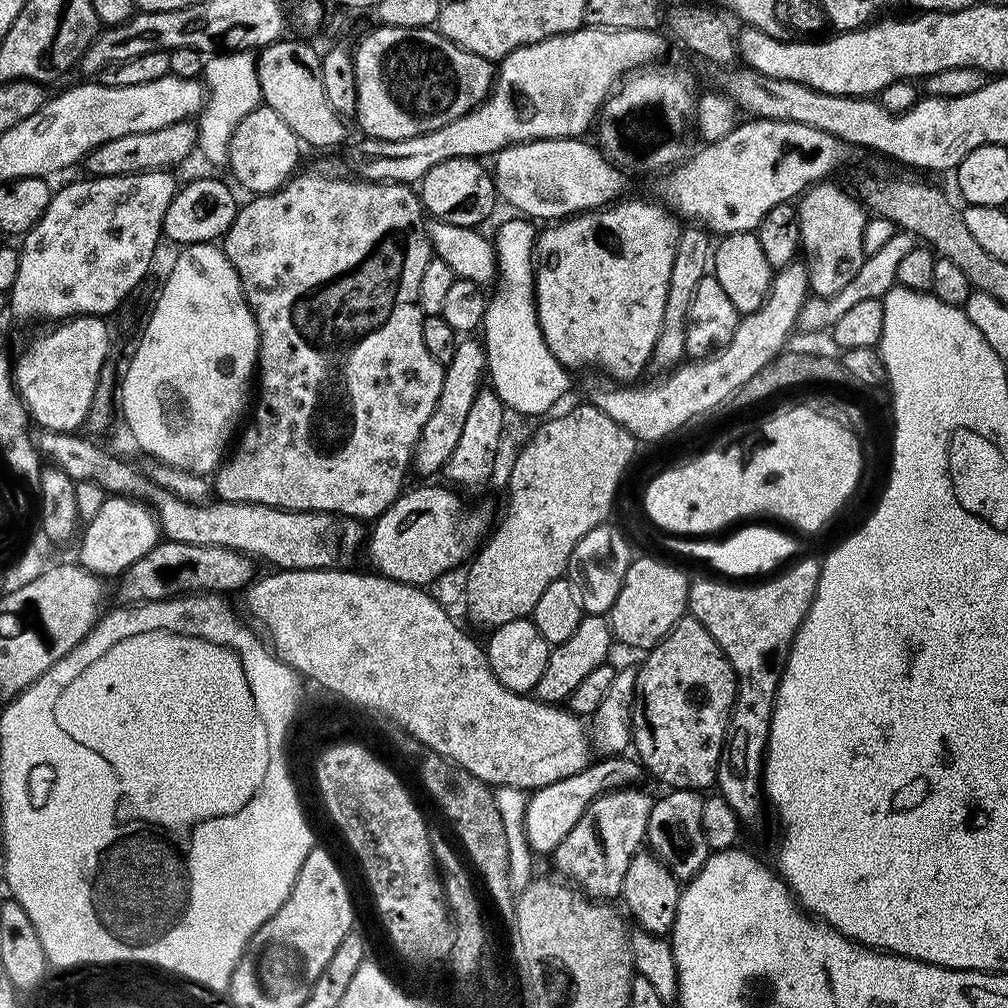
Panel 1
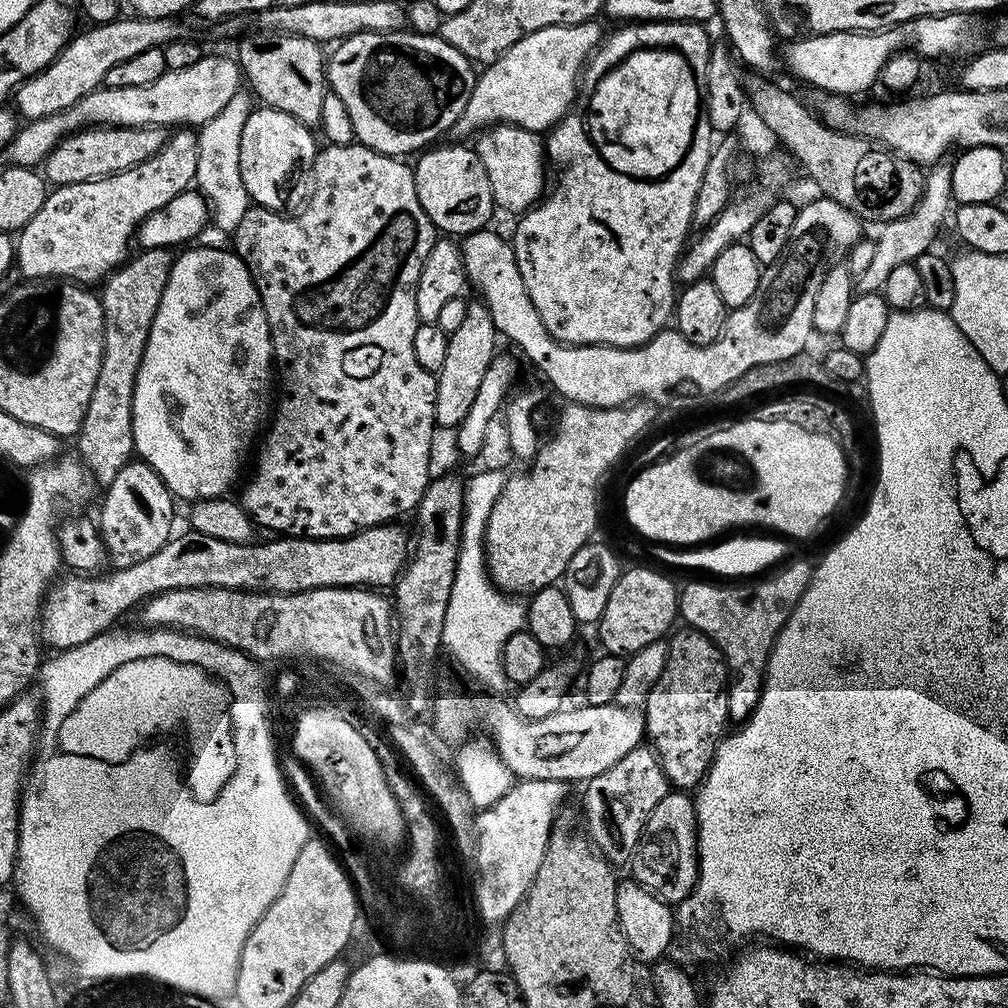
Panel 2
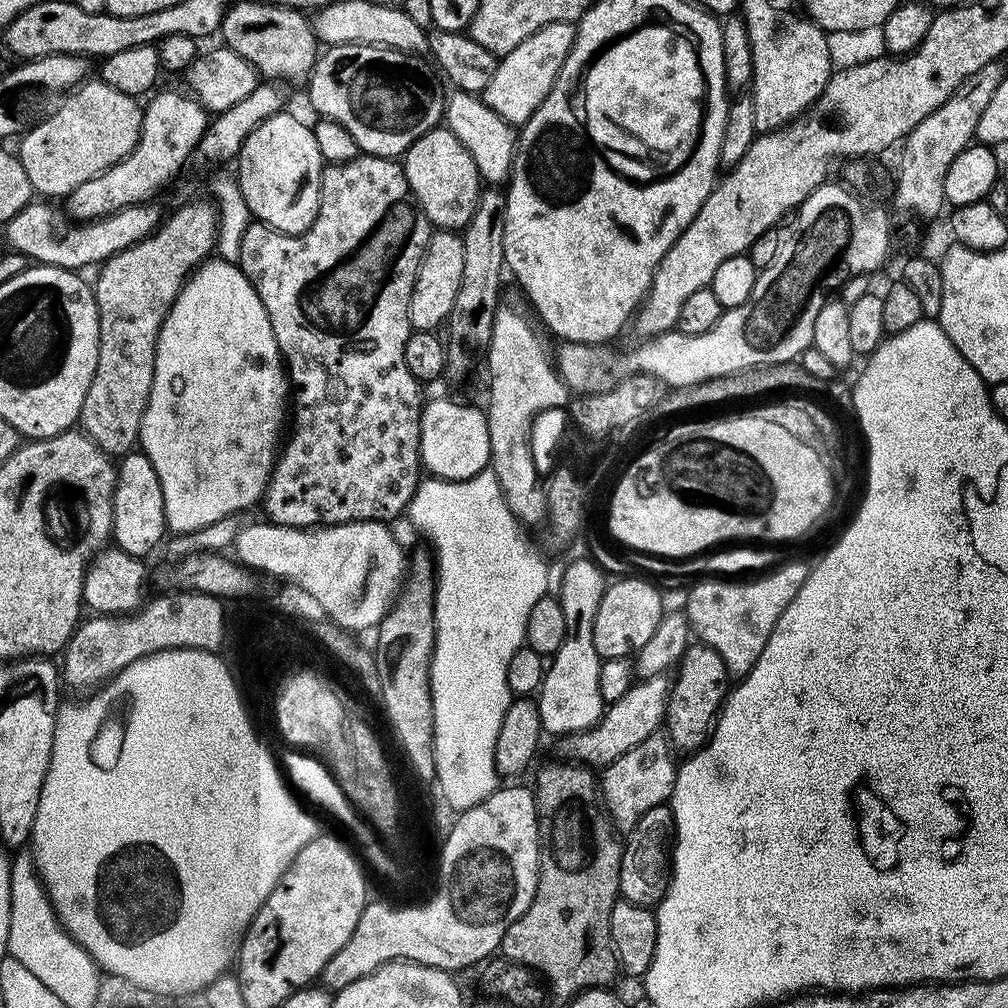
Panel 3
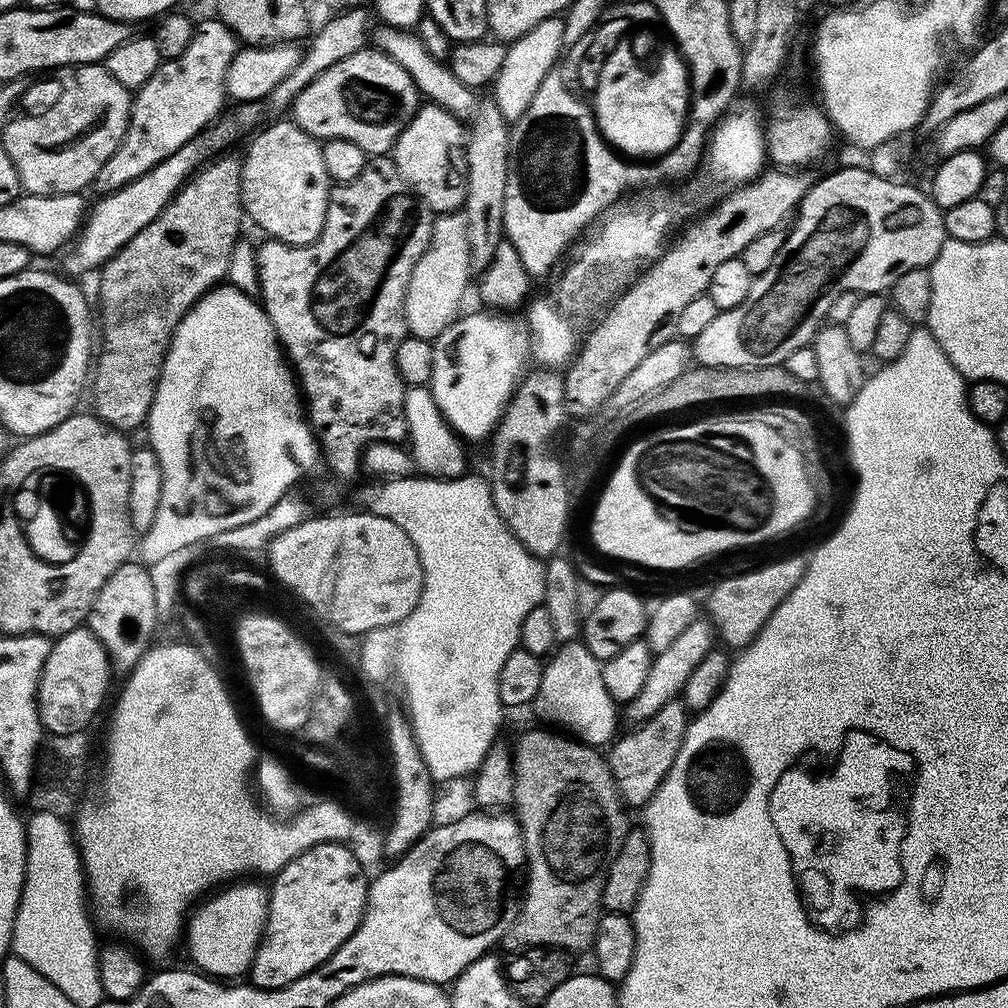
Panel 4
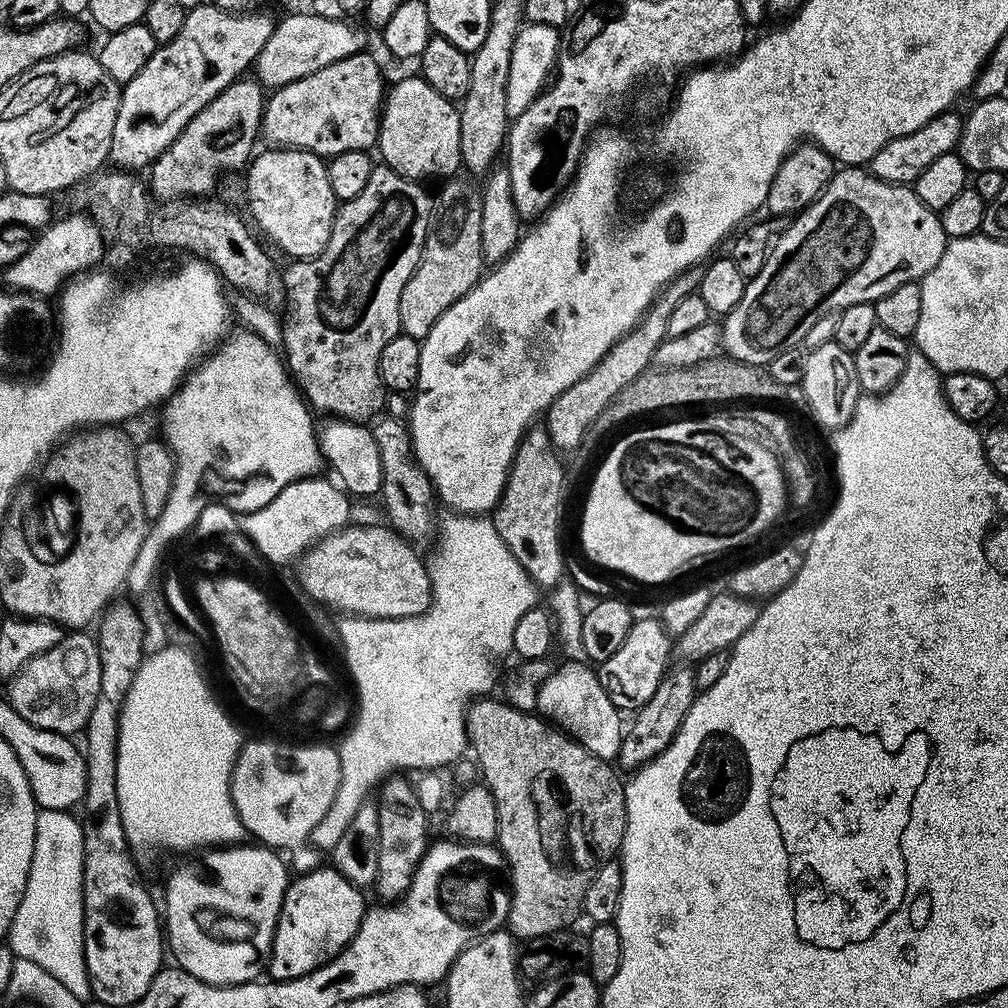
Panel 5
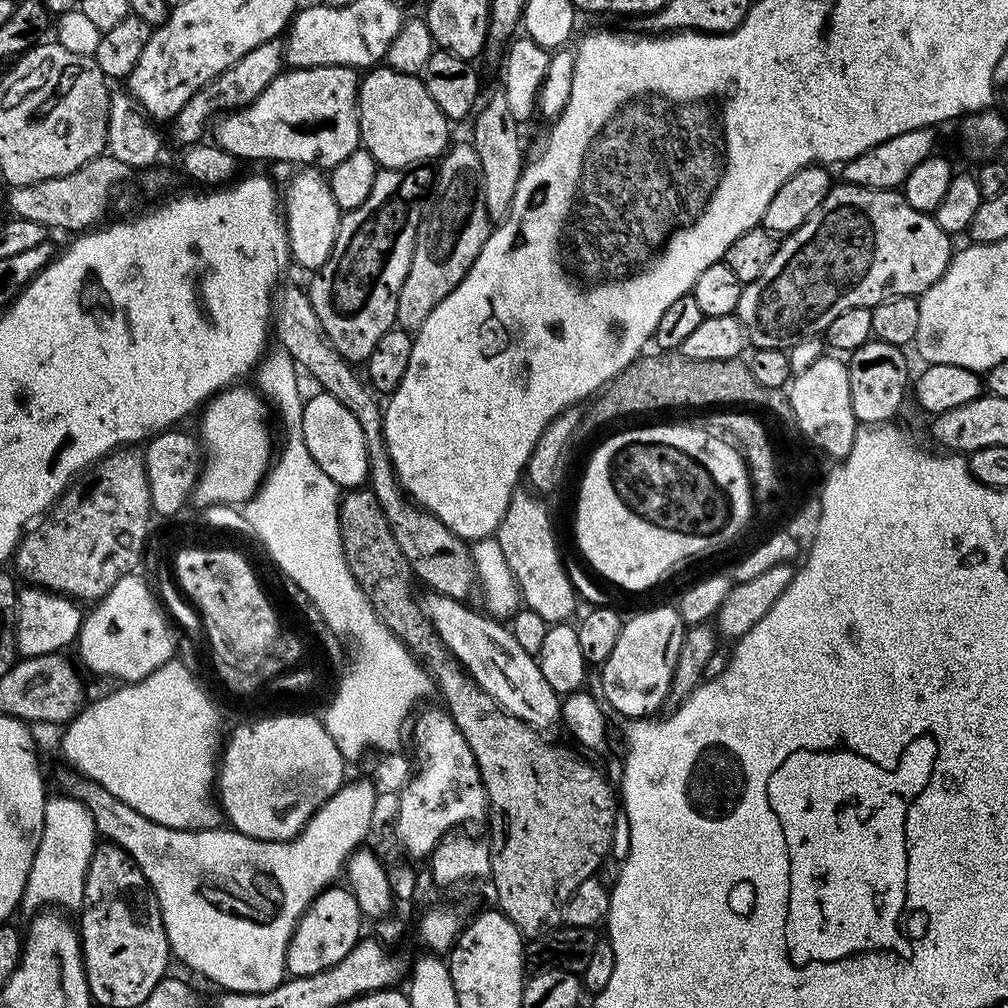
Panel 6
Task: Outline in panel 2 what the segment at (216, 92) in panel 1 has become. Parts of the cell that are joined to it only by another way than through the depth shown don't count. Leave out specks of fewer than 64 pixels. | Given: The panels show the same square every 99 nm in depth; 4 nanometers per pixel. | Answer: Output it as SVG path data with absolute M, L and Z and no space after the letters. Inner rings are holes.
M237 92L226 102L226 106L214 118L201 125L197 133L198 165L195 171L195 185L200 194L209 203L209 213L213 225L231 234L242 222L246 210L252 206L246 186L242 183L239 149L242 128L252 109L251 97L244 92Z

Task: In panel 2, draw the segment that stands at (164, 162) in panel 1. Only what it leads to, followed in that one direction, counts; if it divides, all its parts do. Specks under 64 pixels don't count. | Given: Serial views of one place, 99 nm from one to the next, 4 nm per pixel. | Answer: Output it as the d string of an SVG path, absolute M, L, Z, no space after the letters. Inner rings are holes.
M89 126L59 140L54 150L44 159L43 175L49 185L59 186L74 182L90 182L130 170L146 158L150 158L164 145L166 132L163 127L113 128L111 126Z

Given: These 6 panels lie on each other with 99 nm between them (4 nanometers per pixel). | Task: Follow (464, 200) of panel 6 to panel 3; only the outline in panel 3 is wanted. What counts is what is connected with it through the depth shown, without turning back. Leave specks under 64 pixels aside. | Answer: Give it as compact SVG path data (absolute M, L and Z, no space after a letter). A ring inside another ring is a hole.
M456 230L433 231L428 240L408 307L408 323L415 331L434 332L447 321L454 298L458 298L458 286L462 286L463 241L463 235Z

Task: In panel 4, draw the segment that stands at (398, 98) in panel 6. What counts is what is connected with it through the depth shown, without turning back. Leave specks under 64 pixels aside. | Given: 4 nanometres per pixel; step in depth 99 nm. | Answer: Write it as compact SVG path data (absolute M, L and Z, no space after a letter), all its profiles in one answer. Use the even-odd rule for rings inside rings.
M425 103L417 108L393 146L390 158L396 163L398 174L416 192L434 214L458 212L463 209L468 193L468 149L466 128L461 117L451 116L436 104Z

